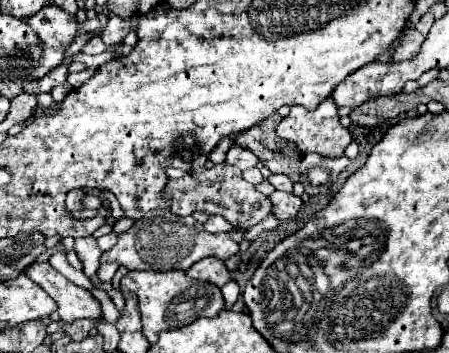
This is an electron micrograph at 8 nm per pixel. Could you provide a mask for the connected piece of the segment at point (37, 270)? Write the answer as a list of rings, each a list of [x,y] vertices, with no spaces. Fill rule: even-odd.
[[[49,263],[31,265],[27,269],[27,277],[33,279],[39,287],[43,287],[57,301],[59,305],[57,313],[65,323],[73,323],[77,319],[101,317],[101,303],[93,297],[93,293],[67,281]]]

